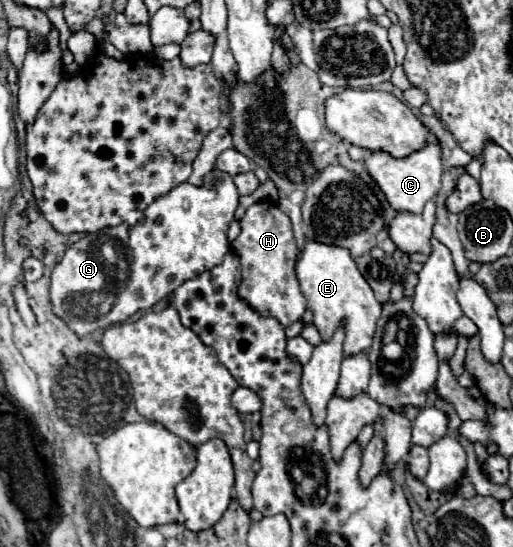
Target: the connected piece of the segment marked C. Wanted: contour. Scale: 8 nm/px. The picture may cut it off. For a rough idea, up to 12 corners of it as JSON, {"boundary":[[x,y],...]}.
{"boundary":[[436,142],[364,160],[396,212],[422,212],[442,186]]}

